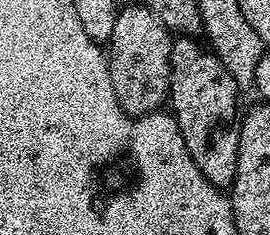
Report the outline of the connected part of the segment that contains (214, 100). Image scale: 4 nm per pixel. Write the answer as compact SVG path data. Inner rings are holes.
M178 36L171 47L169 60L168 104L173 118L183 135L183 143L199 171L210 183L225 191L230 188L237 170L239 155L239 112L237 113L239 86L231 79L231 71L200 40Z

